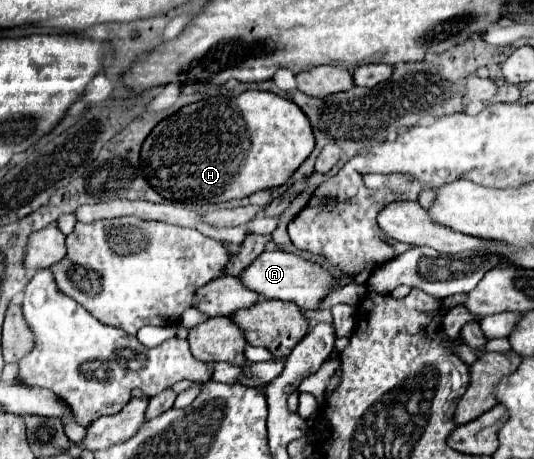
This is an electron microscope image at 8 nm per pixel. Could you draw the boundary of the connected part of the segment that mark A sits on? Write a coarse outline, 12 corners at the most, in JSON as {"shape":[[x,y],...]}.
{"shape":[[261,252],[239,280],[263,298],[315,310],[331,274],[295,254]]}

